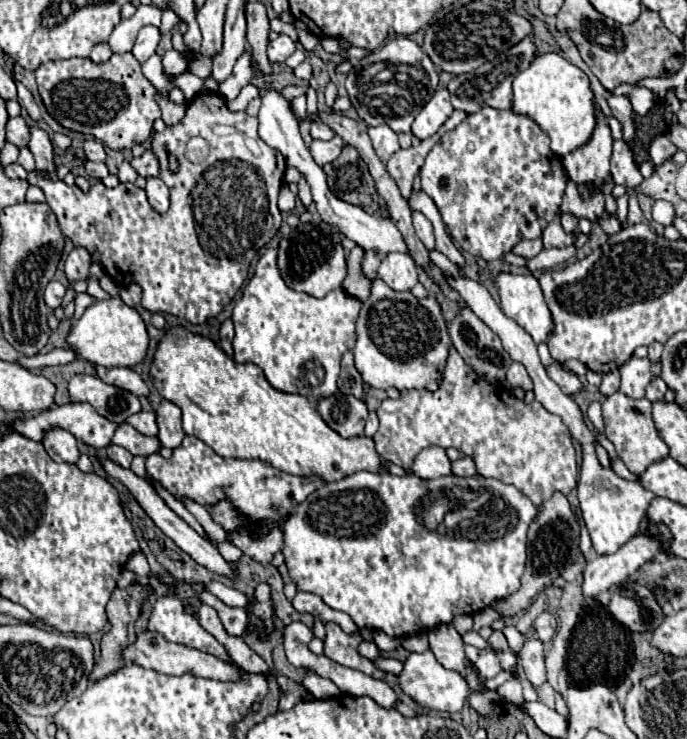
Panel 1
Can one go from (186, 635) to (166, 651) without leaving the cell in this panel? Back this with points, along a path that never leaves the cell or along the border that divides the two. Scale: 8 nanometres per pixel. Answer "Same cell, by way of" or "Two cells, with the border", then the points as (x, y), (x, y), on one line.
Two cells, with the border (146, 631), (158, 632), (167, 642), (174, 642), (181, 646), (205, 651), (207, 654), (215, 656), (215, 658), (220, 658), (223, 662), (233, 663)

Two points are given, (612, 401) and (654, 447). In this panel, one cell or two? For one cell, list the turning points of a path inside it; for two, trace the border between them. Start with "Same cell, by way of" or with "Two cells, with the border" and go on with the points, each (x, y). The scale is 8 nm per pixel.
Same cell, by way of (615, 426)

